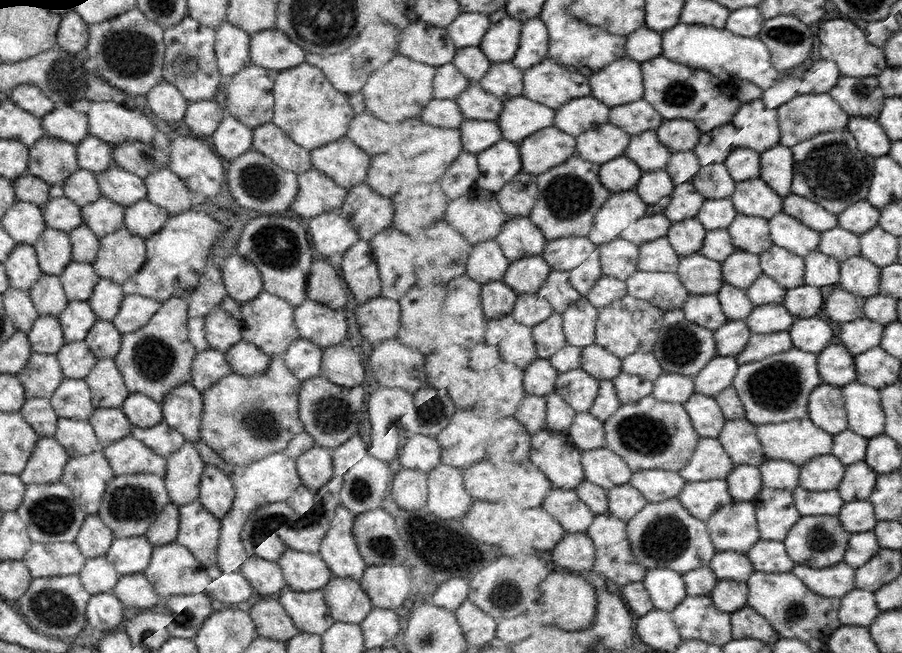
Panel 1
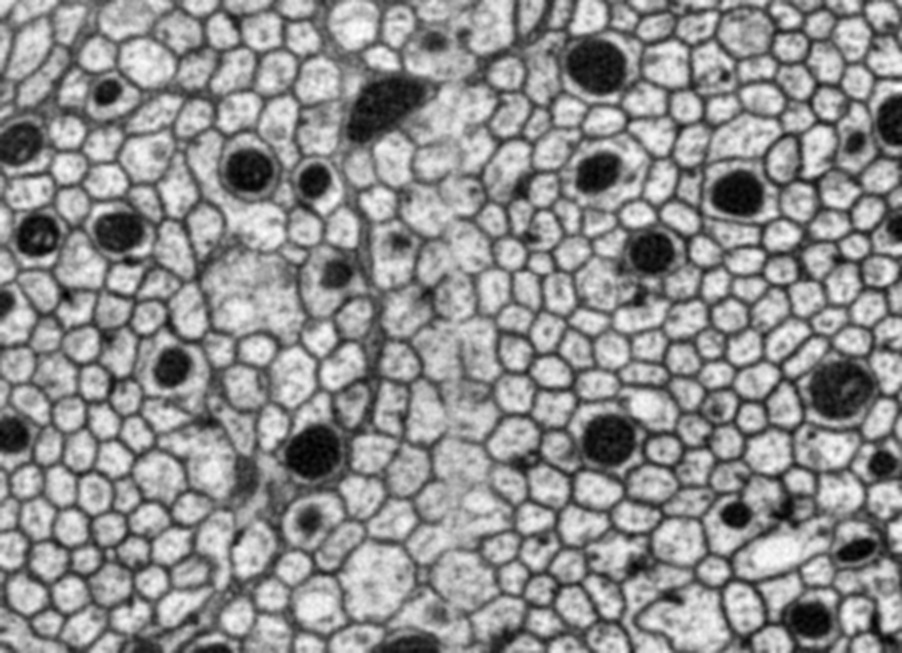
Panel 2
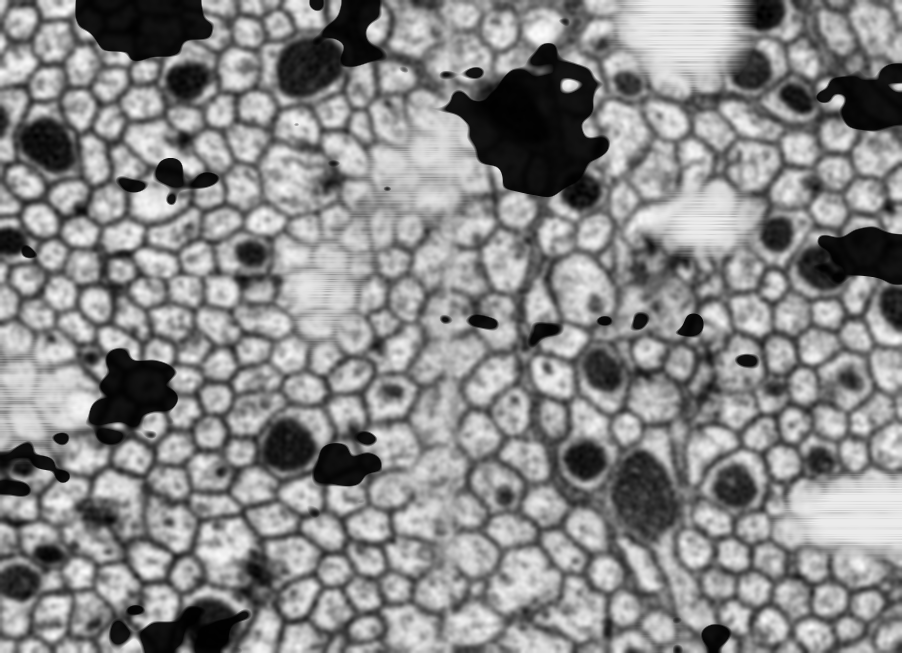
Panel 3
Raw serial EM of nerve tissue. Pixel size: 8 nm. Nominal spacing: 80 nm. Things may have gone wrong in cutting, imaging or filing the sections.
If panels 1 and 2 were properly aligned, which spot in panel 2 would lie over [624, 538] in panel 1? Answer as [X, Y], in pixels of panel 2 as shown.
[558, 75]

